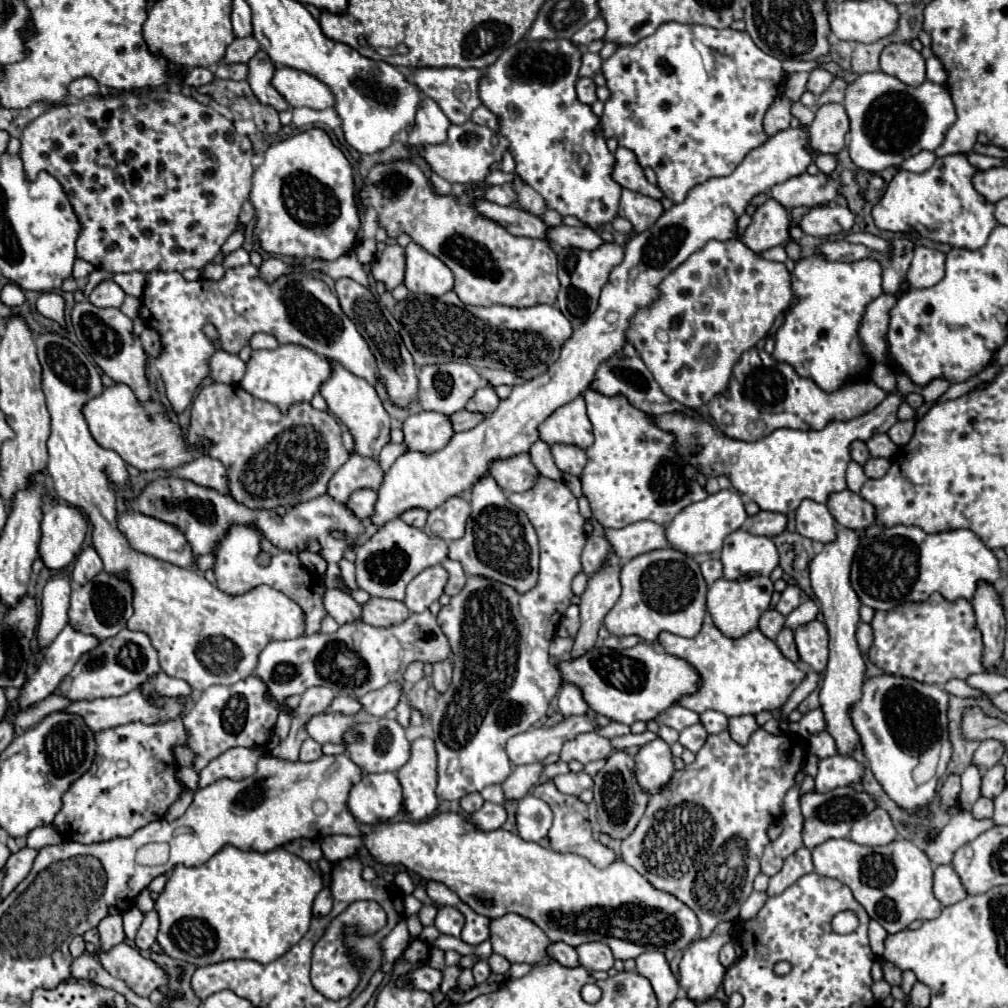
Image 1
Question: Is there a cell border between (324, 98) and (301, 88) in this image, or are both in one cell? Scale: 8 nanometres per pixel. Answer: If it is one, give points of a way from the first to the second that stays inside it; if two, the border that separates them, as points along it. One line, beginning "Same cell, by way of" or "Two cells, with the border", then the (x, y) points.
Same cell, by way of (312, 94)

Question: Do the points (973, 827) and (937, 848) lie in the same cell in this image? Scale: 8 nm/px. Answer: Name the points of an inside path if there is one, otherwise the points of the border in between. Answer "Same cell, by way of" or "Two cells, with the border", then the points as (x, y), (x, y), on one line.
Same cell, by way of (948, 835)

